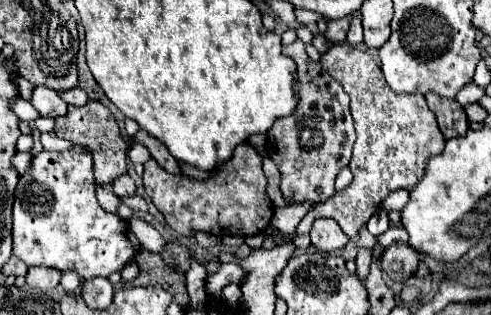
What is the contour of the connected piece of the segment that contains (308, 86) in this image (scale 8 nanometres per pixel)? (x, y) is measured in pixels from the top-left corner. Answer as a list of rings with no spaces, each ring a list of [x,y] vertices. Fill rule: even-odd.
[[[300,39],[284,45],[284,55],[294,59],[294,63],[298,65],[298,105],[292,115],[274,121],[266,137],[266,153],[272,157],[282,173],[280,189],[286,199],[294,203],[322,203],[336,193],[334,181],[338,173],[350,163],[352,145],[356,139],[348,107],[350,97],[344,93],[340,83],[336,83],[320,67],[320,63],[312,61],[306,55],[304,43]]]

